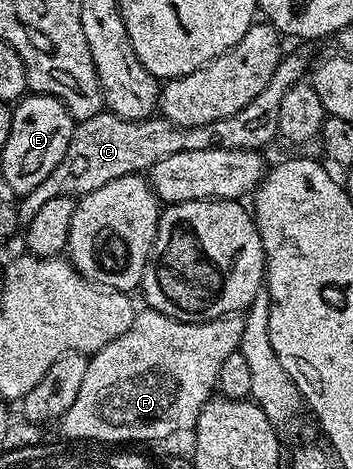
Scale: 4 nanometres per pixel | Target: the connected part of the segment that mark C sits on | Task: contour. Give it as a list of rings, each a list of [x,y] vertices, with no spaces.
[[[302,51],[283,54],[272,73],[272,81],[268,81],[268,85],[264,85],[264,89],[260,89],[244,109],[228,117],[220,117],[220,121],[208,121],[208,125],[179,128],[161,117],[122,119],[105,109],[96,117],[81,120],[75,126],[72,141],[68,141],[68,149],[60,165],[56,165],[56,169],[52,169],[52,173],[32,189],[32,193],[17,200],[19,224],[30,223],[36,212],[52,197],[87,195],[92,193],[92,189],[100,189],[100,185],[108,185],[108,181],[116,177],[149,172],[156,161],[164,161],[164,157],[172,157],[172,153],[192,149],[263,149],[278,135],[278,113],[284,93],[303,82],[311,67],[312,60]]]

